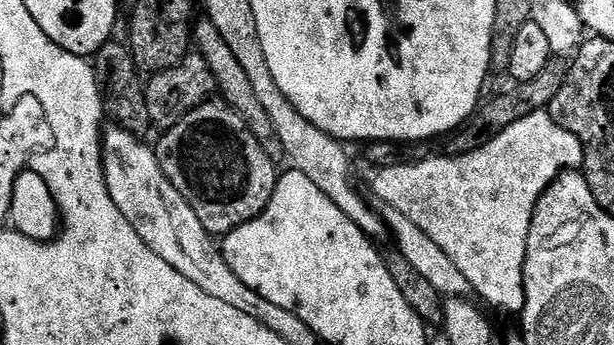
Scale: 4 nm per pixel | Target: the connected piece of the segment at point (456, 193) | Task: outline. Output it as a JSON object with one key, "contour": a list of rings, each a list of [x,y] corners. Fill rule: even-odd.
{"contour":[[[537,110],[531,116],[523,116],[518,122],[511,124],[511,128],[499,132],[499,136],[490,138],[488,142],[482,142],[479,148],[475,148],[475,152],[444,157],[437,158],[437,156],[431,156],[419,164],[407,164],[399,168],[377,170],[373,178],[372,197],[391,204],[391,208],[399,208],[399,212],[403,212],[403,216],[407,216],[407,220],[415,220],[415,224],[419,224],[419,228],[423,228],[423,232],[427,232],[427,236],[431,236],[431,240],[435,240],[435,244],[439,244],[439,248],[443,248],[443,252],[447,252],[447,256],[451,256],[451,260],[455,260],[459,272],[463,272],[463,276],[467,276],[472,293],[482,303],[490,302],[491,305],[498,306],[501,310],[514,310],[514,312],[524,310],[525,257],[527,256],[527,236],[531,232],[533,213],[537,207],[538,200],[543,196],[543,192],[555,181],[558,174],[567,170],[576,170],[584,167],[585,153],[583,152],[583,144],[574,134],[567,132],[565,126],[555,124],[555,120],[548,112]]]}

